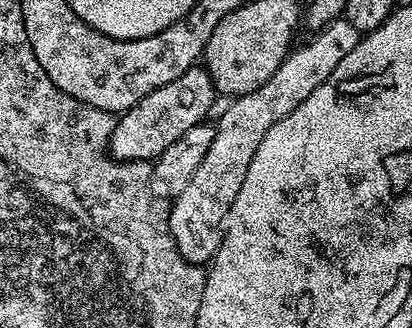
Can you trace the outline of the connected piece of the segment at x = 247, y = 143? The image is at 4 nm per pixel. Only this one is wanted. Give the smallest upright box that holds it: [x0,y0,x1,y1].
[169,17,363,265]

